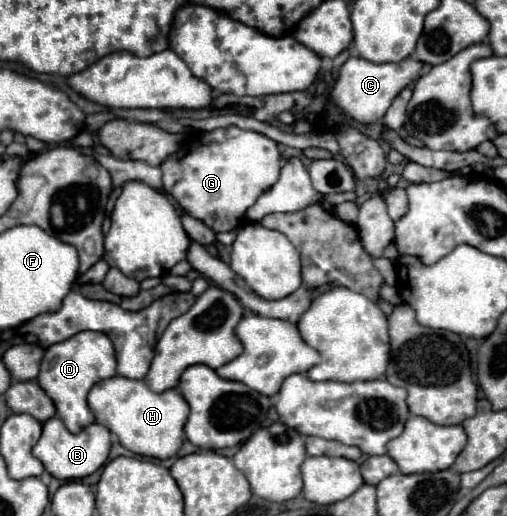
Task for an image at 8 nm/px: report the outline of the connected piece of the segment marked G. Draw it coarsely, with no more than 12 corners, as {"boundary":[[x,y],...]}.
{"boundary":[[194,132],[164,190],[218,234],[238,228],[282,162],[274,140]]}

